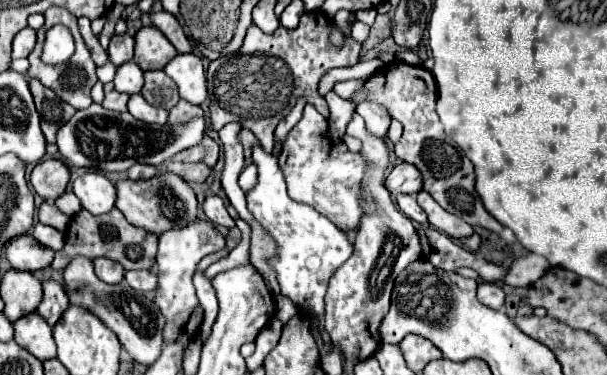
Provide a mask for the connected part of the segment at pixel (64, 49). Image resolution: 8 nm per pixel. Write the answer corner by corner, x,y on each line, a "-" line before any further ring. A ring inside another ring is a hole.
55,25
47,31
47,39
45,39
42,59
46,63
63,63
73,55
73,37
69,33
67,27
63,25

